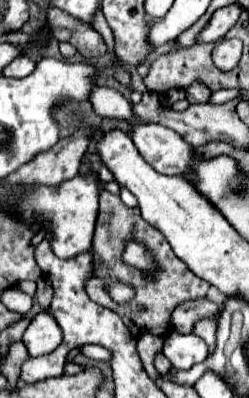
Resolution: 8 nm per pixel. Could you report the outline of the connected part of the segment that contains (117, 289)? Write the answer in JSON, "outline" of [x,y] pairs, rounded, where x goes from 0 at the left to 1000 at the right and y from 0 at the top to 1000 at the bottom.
{"outline":[[[454,714],[446,719],[446,744],[462,749],[462,759],[510,759],[534,749],[534,724],[502,719],[502,714]]]}

